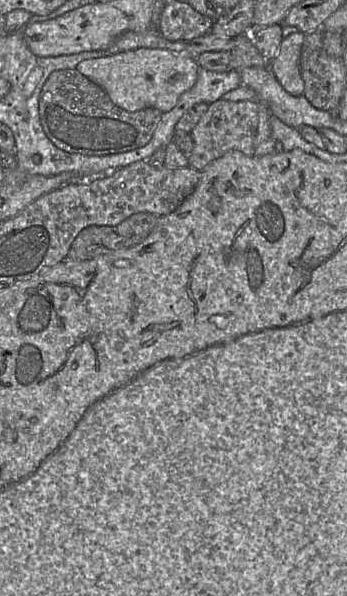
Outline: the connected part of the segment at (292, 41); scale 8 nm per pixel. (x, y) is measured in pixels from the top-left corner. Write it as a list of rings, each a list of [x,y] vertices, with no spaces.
[[[297,32],[282,40],[276,56],[269,62],[271,72],[291,96],[298,97],[304,92],[300,73],[301,48],[305,34]]]

